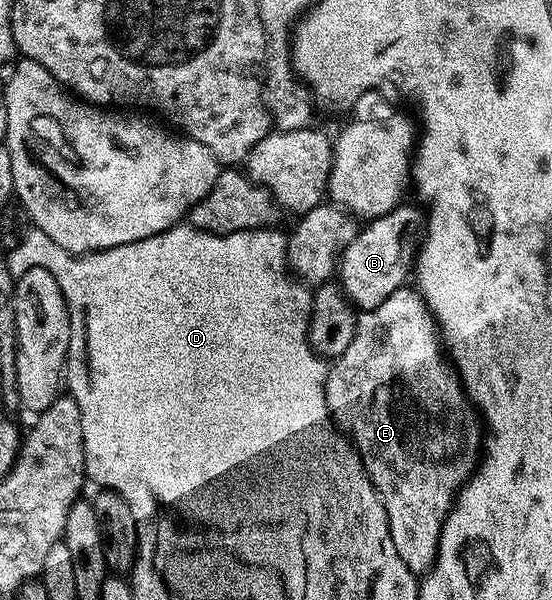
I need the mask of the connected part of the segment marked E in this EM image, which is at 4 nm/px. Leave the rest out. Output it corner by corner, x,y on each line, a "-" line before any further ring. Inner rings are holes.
406,286
395,290
395,294
391,294
391,298
387,298
387,302
375,306
375,310
361,312
358,315
351,343
347,345
347,350
343,350
343,354
339,354
337,359
332,361
327,382
323,385
323,395
324,406
334,425
348,437
357,453
361,455
365,473
369,475
369,481
372,482
373,489
377,491
380,507
382,509
385,507
383,520
387,525
387,534
392,538
399,558
415,574
428,572
433,567
433,561
437,558
437,539
441,537
441,528
445,524
445,517
448,516
449,509
453,507
453,502
462,485
473,475
479,463
479,453
483,448
483,424
472,400
465,393
461,376
443,351
443,341
439,335
439,329
429,312
429,307
416,287

